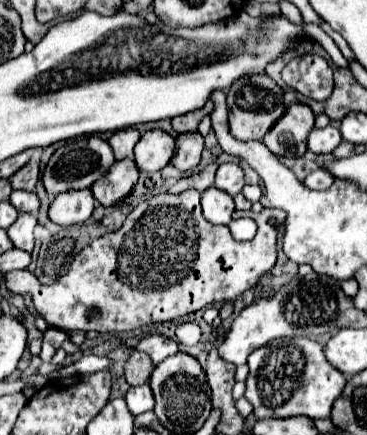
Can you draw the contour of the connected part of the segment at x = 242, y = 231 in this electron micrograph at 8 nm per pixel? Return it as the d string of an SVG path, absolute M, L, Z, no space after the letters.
M252 219L252 223L237 224L238 226L231 226L232 236L238 241L251 240L257 231L257 225Z

